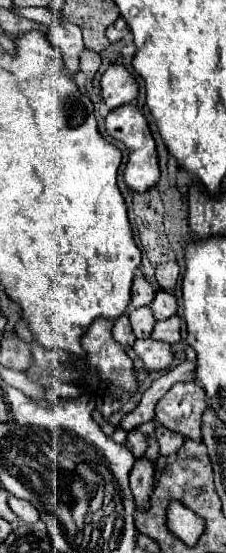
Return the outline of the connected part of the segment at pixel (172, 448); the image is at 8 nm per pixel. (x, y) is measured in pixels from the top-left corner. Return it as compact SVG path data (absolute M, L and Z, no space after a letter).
M157 426L155 434L157 434L157 442L159 442L159 446L161 446L161 456L175 454L175 452L179 450L179 446L183 444L183 440L185 440L183 434L171 432L171 430L167 430L165 426Z

